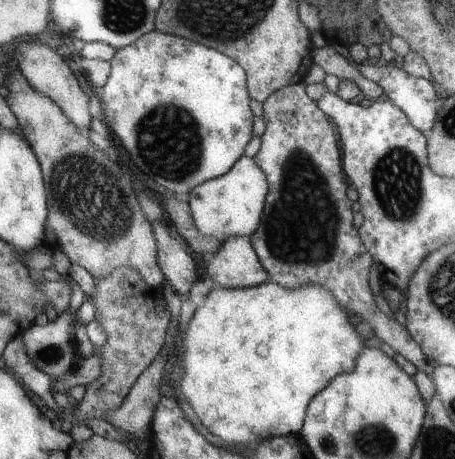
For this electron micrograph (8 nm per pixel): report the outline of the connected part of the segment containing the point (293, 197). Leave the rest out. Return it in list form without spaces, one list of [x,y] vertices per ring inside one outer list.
[[[304,80],[286,85],[267,96],[262,103],[265,131],[261,136],[261,147],[255,155],[255,161],[264,171],[269,185],[261,223],[256,232],[249,236],[256,254],[268,272],[270,281],[287,289],[297,289],[306,284],[327,288],[349,315],[356,314],[362,321],[368,321],[380,340],[389,344],[396,353],[402,354],[408,362],[412,362],[418,371],[433,378],[436,364],[427,358],[409,330],[396,319],[382,313],[374,302],[368,283],[373,256],[367,251],[360,238],[359,228],[353,223],[353,201],[347,195],[350,183],[342,168],[338,138],[332,121],[320,110],[317,101],[307,95],[306,87]]]

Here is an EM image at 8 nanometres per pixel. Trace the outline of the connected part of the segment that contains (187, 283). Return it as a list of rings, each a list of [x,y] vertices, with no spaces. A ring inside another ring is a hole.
[[[154,221],[151,225],[157,242],[157,261],[166,280],[179,296],[190,292],[192,282],[196,280],[196,260],[192,258],[192,251],[176,233],[170,234],[164,222]]]

